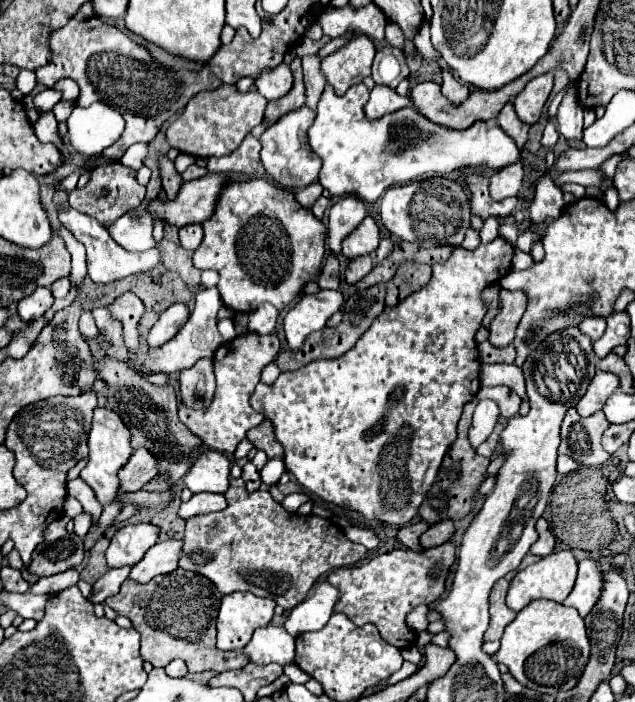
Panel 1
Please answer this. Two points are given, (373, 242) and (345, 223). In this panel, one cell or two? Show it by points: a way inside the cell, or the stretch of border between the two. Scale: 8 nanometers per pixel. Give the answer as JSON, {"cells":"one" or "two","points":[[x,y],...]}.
{"cells":"two","points":[[341,253],[341,242],[351,232],[353,232],[353,230],[357,228],[357,226],[361,224],[361,222],[369,214]]}

